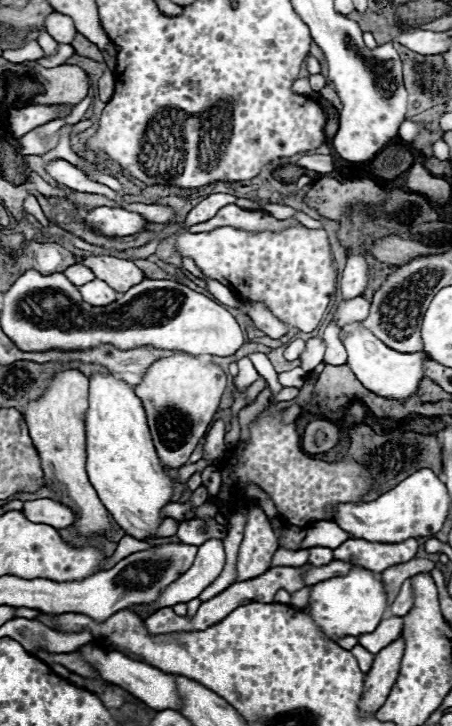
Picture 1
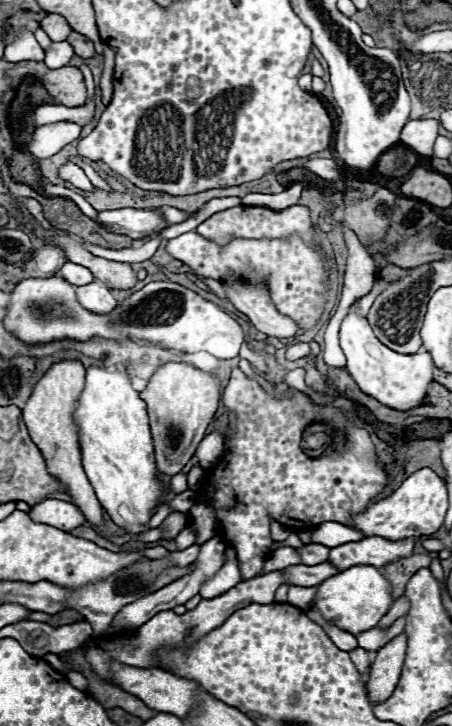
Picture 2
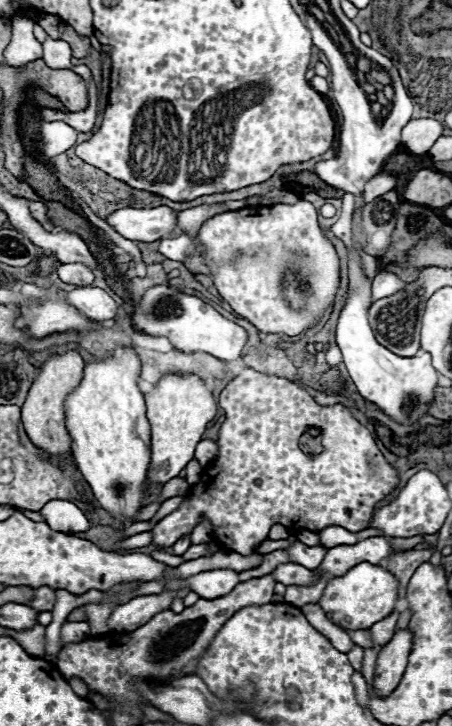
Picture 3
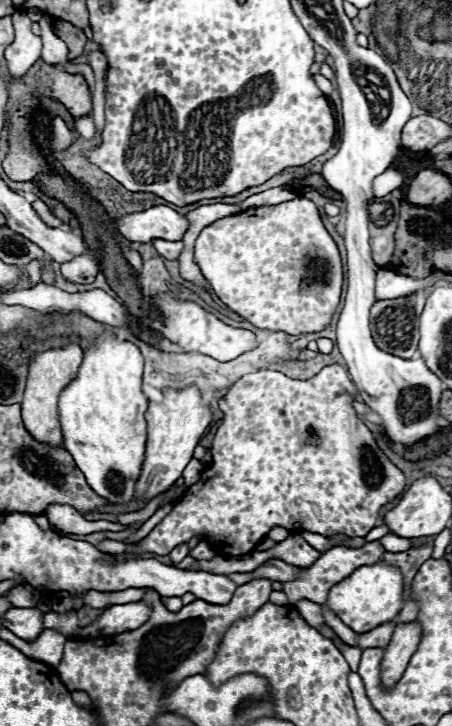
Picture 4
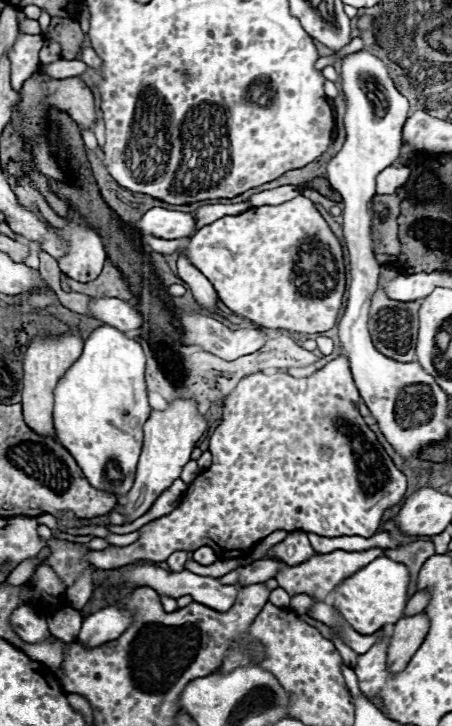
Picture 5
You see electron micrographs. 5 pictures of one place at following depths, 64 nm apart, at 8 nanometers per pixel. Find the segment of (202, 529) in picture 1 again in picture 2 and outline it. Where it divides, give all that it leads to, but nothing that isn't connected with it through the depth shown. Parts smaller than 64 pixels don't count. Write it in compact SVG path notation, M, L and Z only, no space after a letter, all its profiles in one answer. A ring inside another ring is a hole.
M188 526L188 528L184 528L184 530L176 536L176 550L184 550L186 546L192 546L194 542L196 542L194 526Z

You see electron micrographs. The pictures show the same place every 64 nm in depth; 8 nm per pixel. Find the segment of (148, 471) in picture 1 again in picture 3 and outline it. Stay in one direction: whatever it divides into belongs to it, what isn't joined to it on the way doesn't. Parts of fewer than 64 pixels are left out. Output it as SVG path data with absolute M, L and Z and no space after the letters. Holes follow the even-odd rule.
M118 348L110 356L86 362L84 378L64 400L72 456L98 504L120 522L142 508L142 484L150 464L150 424L146 420L144 396L138 390L138 378L140 358L134 348Z

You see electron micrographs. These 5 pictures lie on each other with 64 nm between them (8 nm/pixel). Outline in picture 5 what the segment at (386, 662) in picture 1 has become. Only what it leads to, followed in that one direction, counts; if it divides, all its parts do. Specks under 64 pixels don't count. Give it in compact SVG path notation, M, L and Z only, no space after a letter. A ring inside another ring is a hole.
M418 612L414 616L404 616L394 624L394 634L388 648L388 670L402 672L410 658L416 654L420 644L428 634L430 622L426 612Z

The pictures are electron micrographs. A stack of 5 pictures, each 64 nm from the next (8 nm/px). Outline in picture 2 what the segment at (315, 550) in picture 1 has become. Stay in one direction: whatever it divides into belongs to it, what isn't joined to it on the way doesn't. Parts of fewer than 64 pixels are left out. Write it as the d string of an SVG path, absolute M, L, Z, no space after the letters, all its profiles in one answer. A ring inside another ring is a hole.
M306 544L306 546L296 548L296 552L300 554L302 564L306 564L306 566L316 566L318 562L326 562L326 560L328 560L330 548L322 546L322 544Z

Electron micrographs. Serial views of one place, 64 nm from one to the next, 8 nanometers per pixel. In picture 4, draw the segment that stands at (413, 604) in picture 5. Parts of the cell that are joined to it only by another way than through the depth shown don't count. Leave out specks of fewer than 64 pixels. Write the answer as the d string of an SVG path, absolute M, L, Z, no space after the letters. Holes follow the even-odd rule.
M408 600L408 602L404 604L404 608L400 610L398 620L400 620L400 622L412 622L416 616L418 616L418 602L416 602L416 600Z

